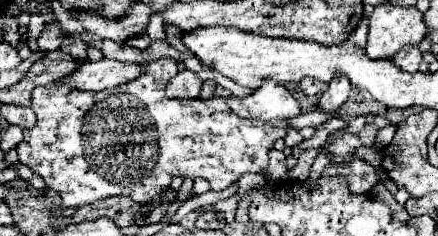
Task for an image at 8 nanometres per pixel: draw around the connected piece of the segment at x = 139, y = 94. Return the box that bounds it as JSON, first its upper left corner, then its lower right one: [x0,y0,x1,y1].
[16,60,292,206]

